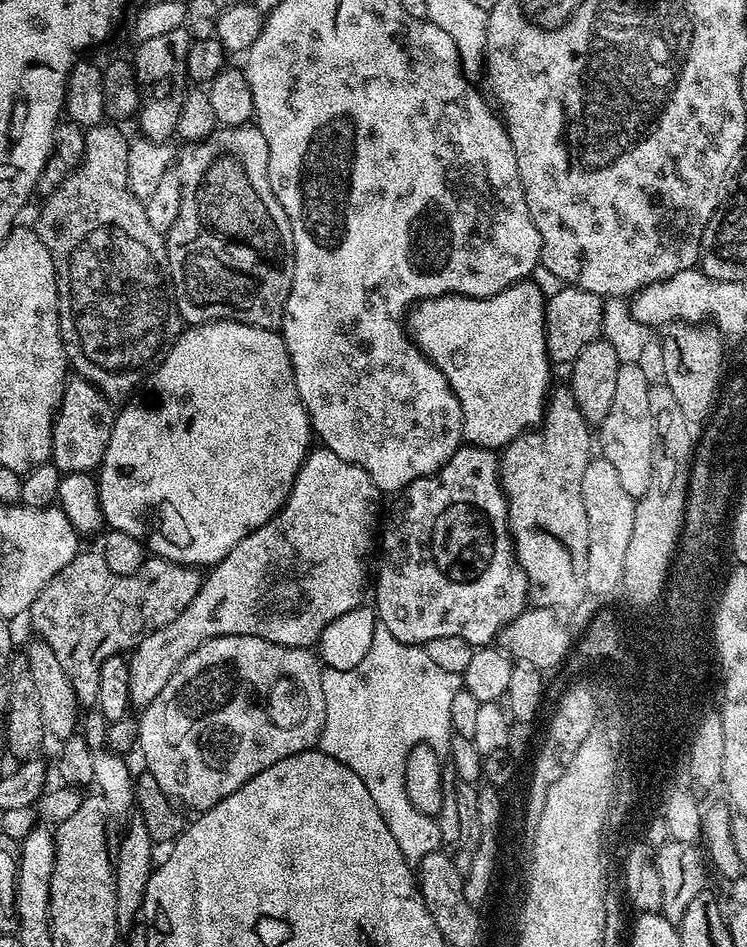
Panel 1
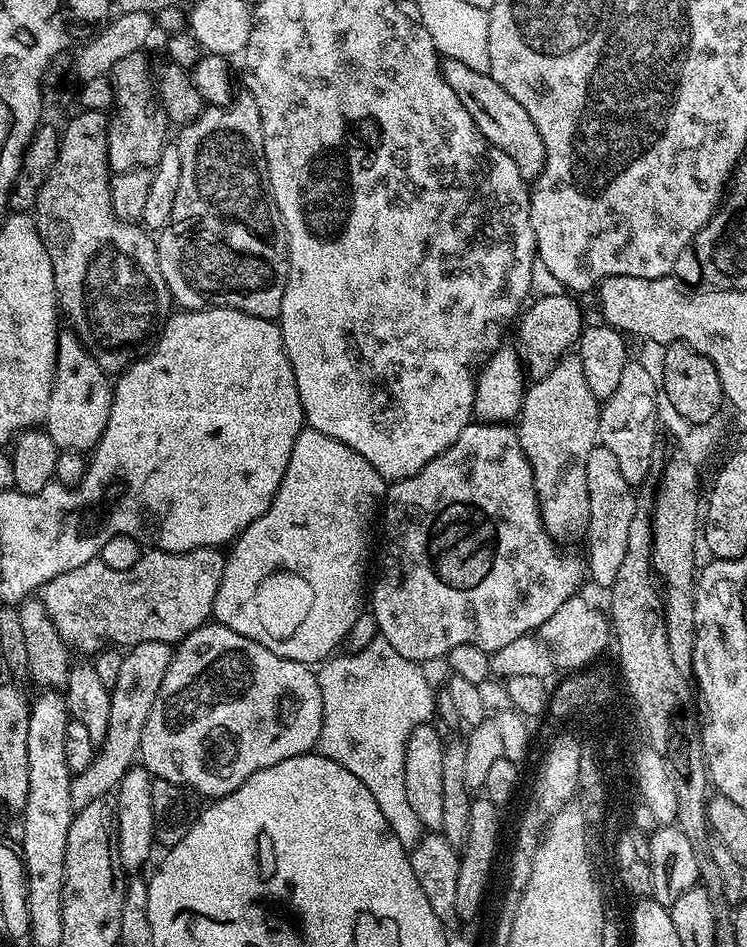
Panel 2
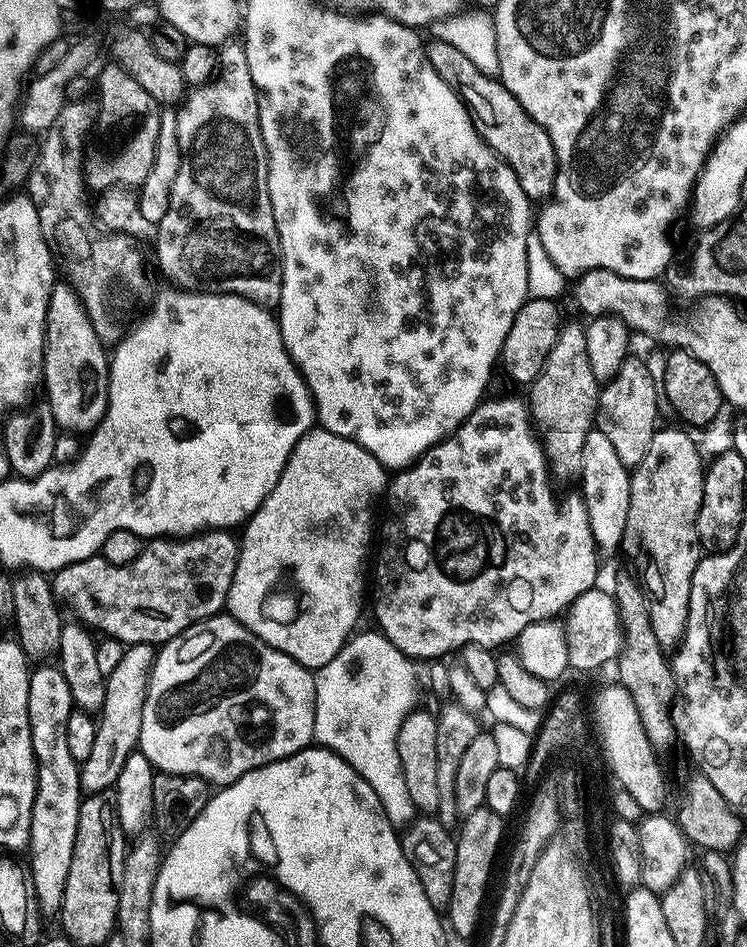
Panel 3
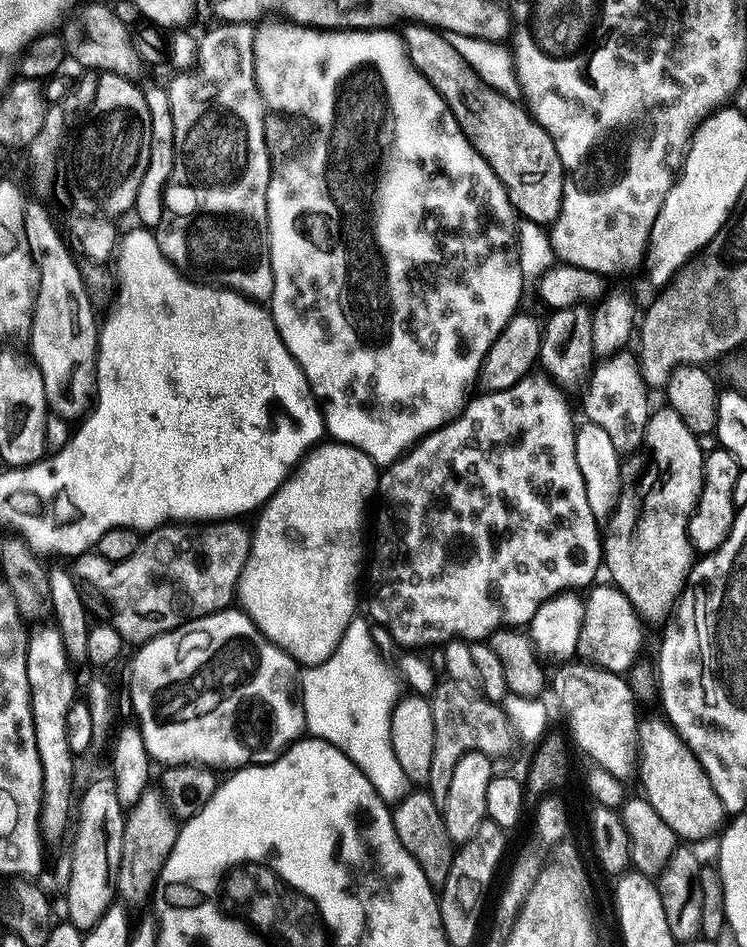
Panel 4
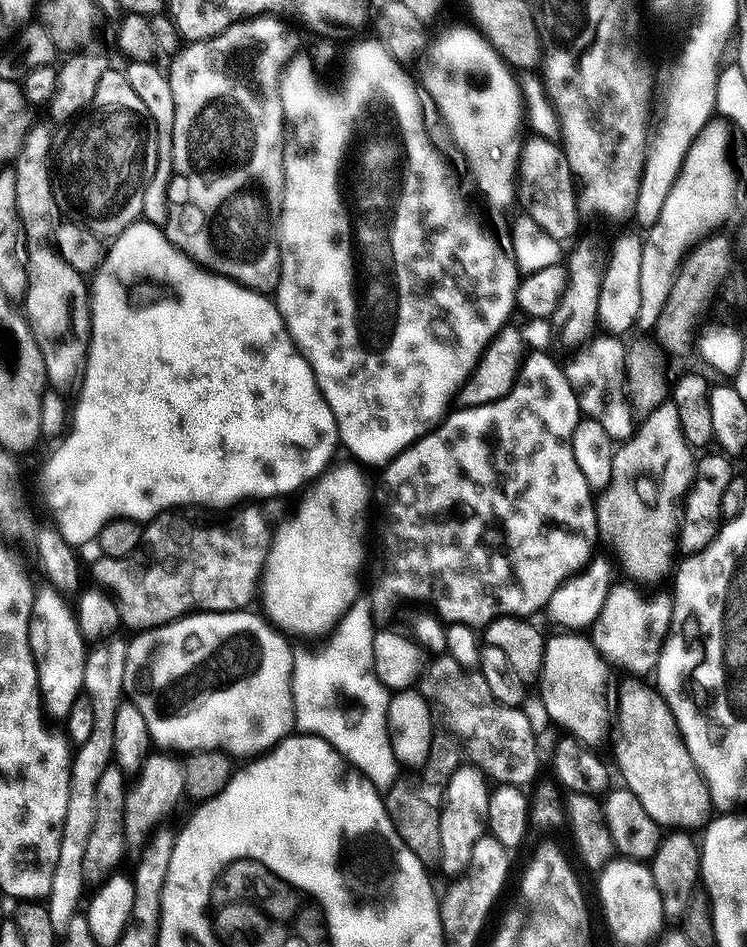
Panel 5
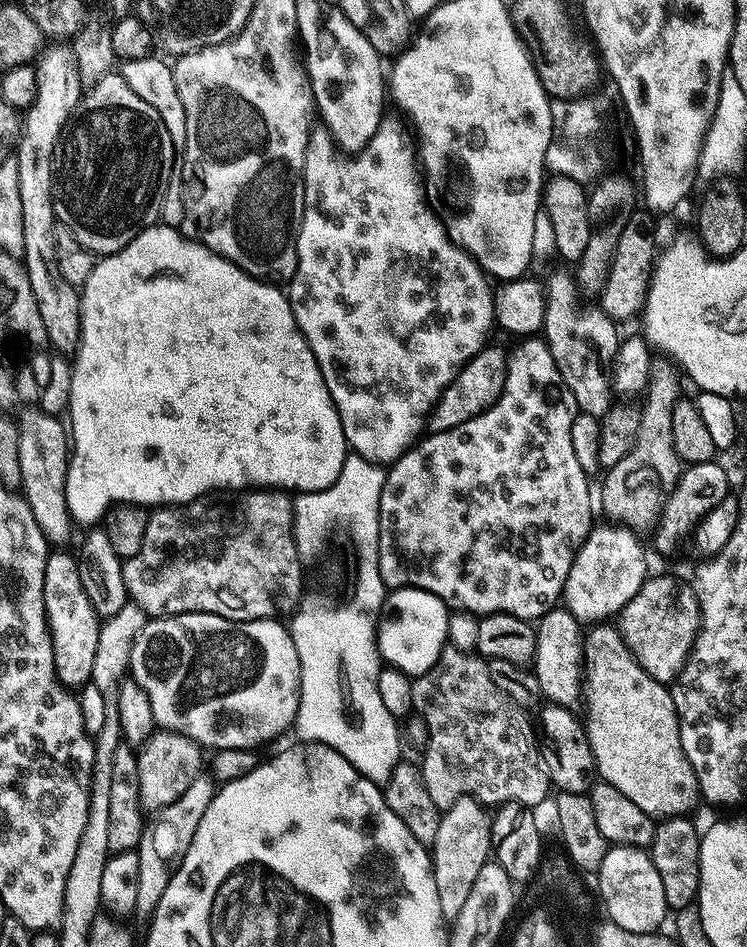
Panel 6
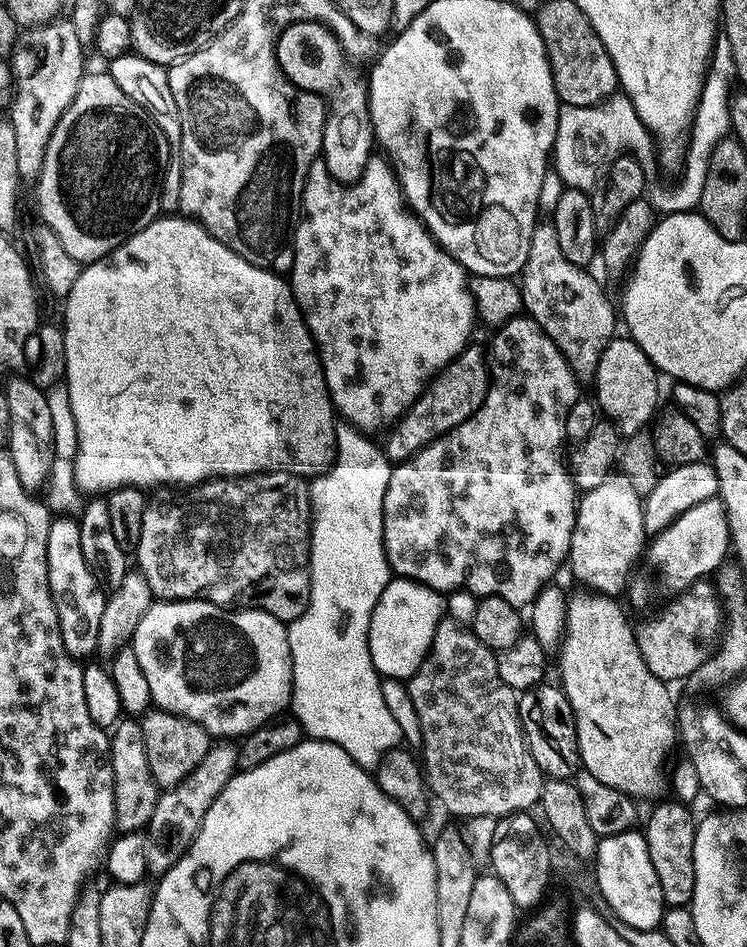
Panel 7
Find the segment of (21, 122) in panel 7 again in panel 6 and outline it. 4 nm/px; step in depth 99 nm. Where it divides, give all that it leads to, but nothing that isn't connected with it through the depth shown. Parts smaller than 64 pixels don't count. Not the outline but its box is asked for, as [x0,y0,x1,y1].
[14,42,82,354]

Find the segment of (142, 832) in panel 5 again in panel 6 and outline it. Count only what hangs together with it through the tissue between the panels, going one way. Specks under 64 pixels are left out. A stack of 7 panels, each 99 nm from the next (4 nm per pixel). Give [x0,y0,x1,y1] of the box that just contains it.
[136,730,206,814]

